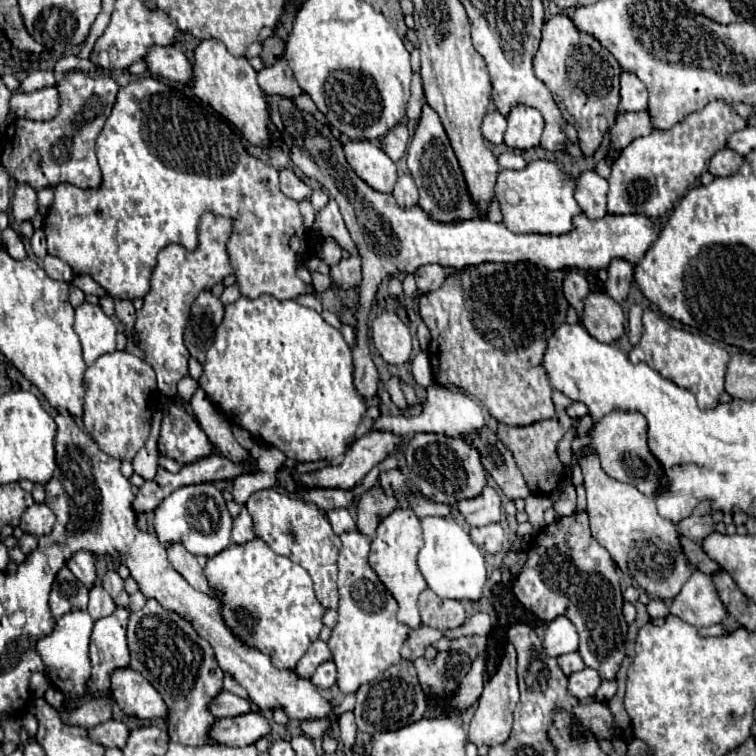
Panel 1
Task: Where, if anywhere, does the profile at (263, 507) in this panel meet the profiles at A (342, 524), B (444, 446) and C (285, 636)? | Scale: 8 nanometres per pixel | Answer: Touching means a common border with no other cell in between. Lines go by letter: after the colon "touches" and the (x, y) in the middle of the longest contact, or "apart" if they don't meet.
A: touches (329, 524)
B: apart
C: touches (295, 563)

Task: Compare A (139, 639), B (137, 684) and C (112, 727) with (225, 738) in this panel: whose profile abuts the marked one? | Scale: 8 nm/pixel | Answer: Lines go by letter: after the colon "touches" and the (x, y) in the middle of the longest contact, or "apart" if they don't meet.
A: touches (211, 735)
B: apart
C: apart

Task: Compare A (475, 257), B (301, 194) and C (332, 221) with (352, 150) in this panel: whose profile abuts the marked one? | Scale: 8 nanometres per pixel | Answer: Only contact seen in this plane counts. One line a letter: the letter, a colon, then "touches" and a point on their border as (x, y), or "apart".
A: touches (359, 176)
B: apart
C: apart

